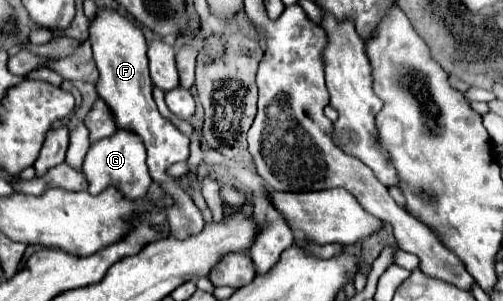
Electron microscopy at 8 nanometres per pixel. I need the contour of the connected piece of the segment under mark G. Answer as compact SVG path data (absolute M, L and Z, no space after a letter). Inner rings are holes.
M122 128L116 134L112 134L112 138L102 138L100 142L90 144L88 154L84 156L82 172L86 174L86 178L90 182L90 186L88 186L90 194L100 194L104 188L114 184L130 200L144 198L144 194L148 192L148 186L152 182L152 178L148 174L148 166L146 166L144 142L140 140L140 136L136 132L122 130Z

